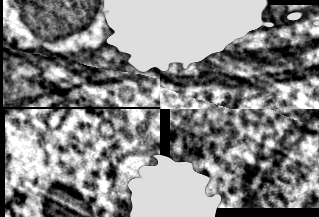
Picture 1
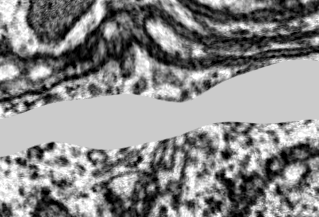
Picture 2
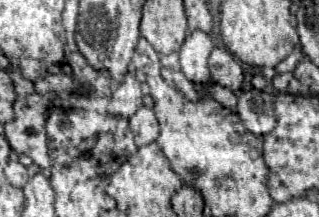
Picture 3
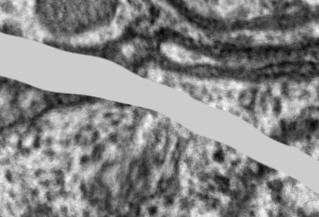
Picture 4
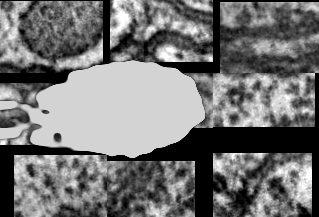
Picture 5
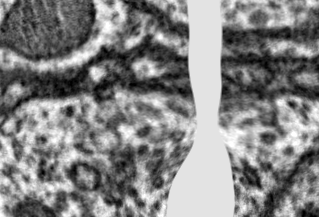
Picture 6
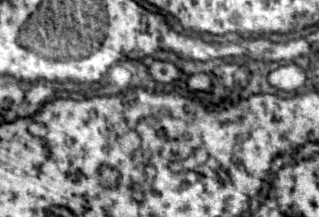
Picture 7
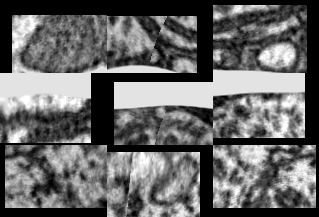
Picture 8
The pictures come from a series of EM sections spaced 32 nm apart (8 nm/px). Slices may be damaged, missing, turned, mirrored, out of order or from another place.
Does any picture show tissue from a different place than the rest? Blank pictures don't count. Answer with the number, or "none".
3

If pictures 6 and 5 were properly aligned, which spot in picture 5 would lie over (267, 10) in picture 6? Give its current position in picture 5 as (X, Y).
(250, 11)

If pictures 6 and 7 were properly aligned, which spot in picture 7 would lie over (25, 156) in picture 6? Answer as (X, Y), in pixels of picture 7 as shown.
(54, 157)

